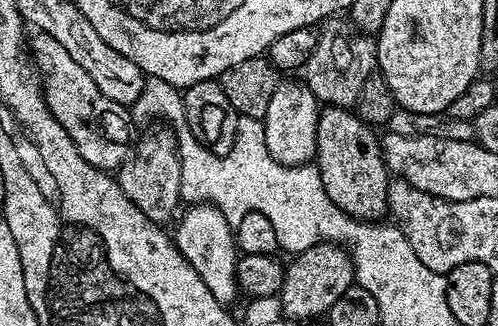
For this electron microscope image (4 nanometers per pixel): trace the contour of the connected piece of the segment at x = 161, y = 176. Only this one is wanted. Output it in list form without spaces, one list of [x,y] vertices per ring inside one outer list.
[[[175,134],[139,136],[134,150],[130,155],[130,162],[119,168],[118,182],[122,193],[150,217],[150,221],[161,225],[173,222],[177,214],[176,206],[181,206],[180,197],[180,151],[176,148]]]

